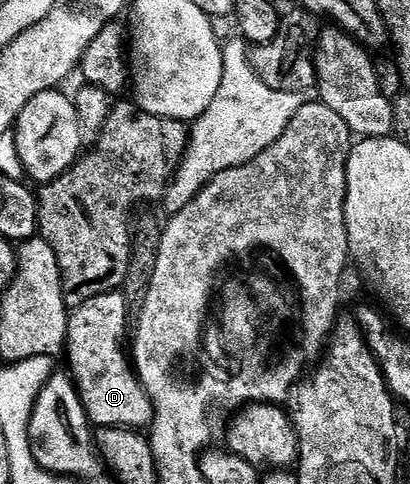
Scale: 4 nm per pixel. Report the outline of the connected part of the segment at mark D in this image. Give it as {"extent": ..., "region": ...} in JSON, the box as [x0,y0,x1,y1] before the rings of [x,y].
{"extent":[67,302,153,428],"region":[[[84,302],[69,314],[69,332],[67,355],[73,365],[80,393],[83,395],[88,416],[101,428],[145,428],[153,419],[153,404],[149,398],[141,398],[143,390],[137,390],[137,384],[129,382],[131,370],[125,374],[121,370],[121,357],[126,355],[123,350],[117,354],[117,318],[113,314],[101,314],[97,306],[86,306]]]}

